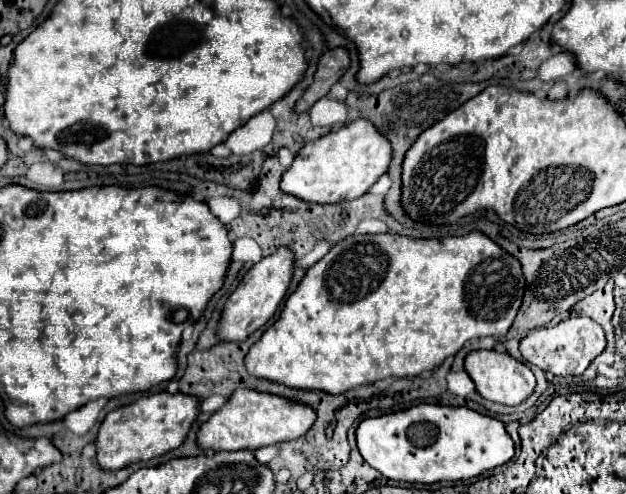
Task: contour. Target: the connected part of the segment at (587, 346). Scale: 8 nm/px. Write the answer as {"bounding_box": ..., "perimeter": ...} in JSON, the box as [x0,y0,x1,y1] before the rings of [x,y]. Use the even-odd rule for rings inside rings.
{"bounding_box":[520,315,606,377],"perimeter":[[[574,315],[574,317],[560,321],[554,327],[540,327],[540,329],[530,331],[520,341],[520,353],[528,363],[534,363],[542,371],[568,377],[568,375],[580,375],[592,363],[592,359],[602,353],[604,345],[606,345],[606,339],[604,339],[602,327],[588,317]]]}

